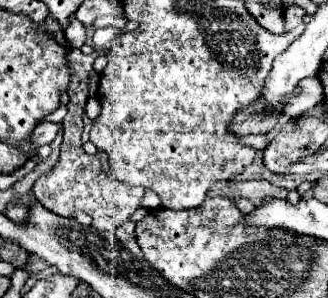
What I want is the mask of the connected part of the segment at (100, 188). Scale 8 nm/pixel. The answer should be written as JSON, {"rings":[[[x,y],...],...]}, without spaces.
{"rings":[[[70,49],[68,51],[68,65],[70,65],[70,103],[68,103],[68,113],[62,121],[64,127],[64,141],[60,149],[60,161],[58,165],[44,177],[40,177],[34,185],[34,195],[38,201],[48,209],[54,211],[56,215],[68,217],[74,211],[84,211],[92,217],[92,227],[106,231],[106,229],[116,229],[122,223],[130,219],[130,215],[140,207],[140,199],[144,195],[144,189],[124,185],[116,177],[106,175],[102,169],[100,157],[98,155],[88,155],[82,149],[82,115],[84,107],[88,101],[88,73],[92,71],[96,55],[84,55],[80,49]]]}

